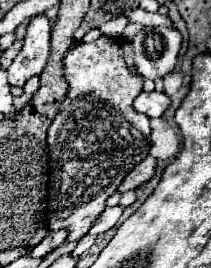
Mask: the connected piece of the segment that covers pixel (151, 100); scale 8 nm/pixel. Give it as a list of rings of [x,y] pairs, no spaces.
[[[140,92],[134,100],[134,108],[136,112],[146,114],[148,118],[158,118],[162,116],[162,112],[170,106],[170,98],[164,92]]]

